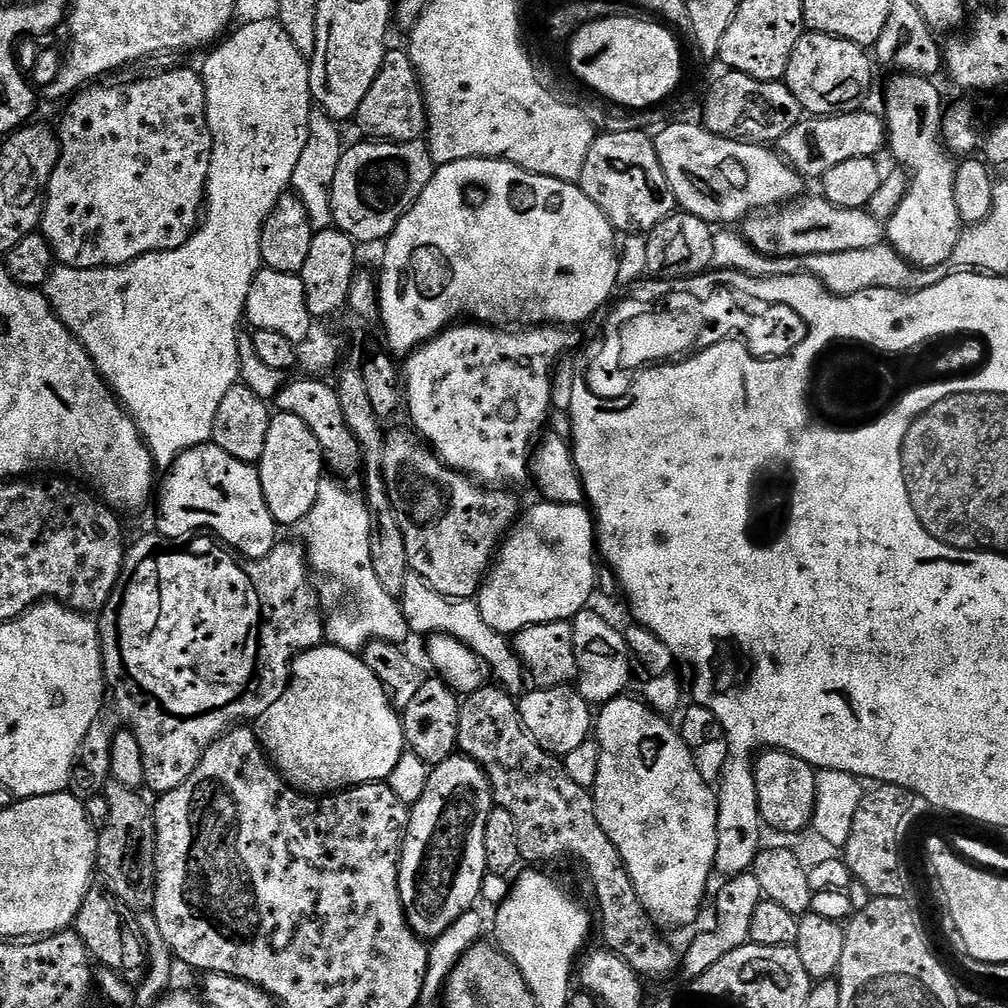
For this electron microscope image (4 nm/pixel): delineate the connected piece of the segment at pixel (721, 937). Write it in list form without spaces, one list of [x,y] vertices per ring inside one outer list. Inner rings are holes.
[[[750,870],[725,879],[723,882],[725,884],[721,886],[720,893],[716,896],[717,928],[713,932],[704,932],[701,936],[694,937],[688,953],[685,956],[683,953],[682,972],[684,968],[688,978],[700,976],[706,970],[710,970],[710,966],[714,966],[718,958],[738,950],[750,941],[750,922],[754,918],[754,910],[758,910],[764,895],[762,886],[758,886],[758,878]]]

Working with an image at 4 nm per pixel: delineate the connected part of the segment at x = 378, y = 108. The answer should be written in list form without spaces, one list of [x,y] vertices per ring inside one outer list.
[[[385,51],[378,78],[374,78],[374,86],[366,90],[366,98],[362,98],[362,106],[358,106],[354,124],[368,135],[365,137],[376,142],[410,142],[425,135],[428,111],[424,105],[424,87],[420,85],[420,75],[407,51]]]

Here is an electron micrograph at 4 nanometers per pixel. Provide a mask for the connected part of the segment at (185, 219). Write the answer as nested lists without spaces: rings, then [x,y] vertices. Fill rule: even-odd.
[[[172,68],[169,72],[160,72],[157,76],[146,77],[145,80],[132,80],[129,84],[104,83],[108,82],[85,87],[63,105],[64,117],[60,120],[60,128],[58,127],[60,157],[54,166],[48,191],[44,194],[44,216],[40,220],[39,231],[50,242],[53,257],[66,268],[117,268],[151,252],[174,250],[195,234],[202,219],[202,209],[206,204],[212,135],[206,118],[203,75],[197,69],[195,72],[192,68]]]

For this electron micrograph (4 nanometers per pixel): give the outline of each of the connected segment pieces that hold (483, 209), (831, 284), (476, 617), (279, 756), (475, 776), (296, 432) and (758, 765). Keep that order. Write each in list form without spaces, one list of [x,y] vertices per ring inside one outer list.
[[[470,158],[449,164],[439,165],[433,171],[426,190],[410,206],[408,213],[398,222],[398,226],[388,237],[384,248],[384,269],[378,272],[380,289],[379,323],[384,323],[384,332],[388,335],[387,347],[397,357],[404,358],[416,351],[427,340],[440,335],[457,318],[467,318],[472,322],[487,322],[492,326],[539,326],[554,324],[557,326],[576,326],[584,324],[608,299],[612,291],[620,284],[620,252],[616,248],[618,233],[612,223],[586,198],[579,183],[559,180],[553,176],[539,176],[537,172],[528,172],[511,164],[509,160],[490,160],[487,158]]]
[[[720,230],[712,237],[714,242],[713,265],[717,269],[732,268],[751,276],[803,276],[818,278],[835,296],[858,294],[871,288],[885,288],[899,292],[917,292],[934,286],[945,275],[944,268],[915,268],[885,242],[870,246],[870,250],[846,250],[842,254],[814,254],[813,256],[764,256],[749,246],[743,235],[736,230]]]
[[[415,574],[408,575],[398,599],[408,623],[409,633],[435,634],[441,632],[447,636],[458,638],[491,671],[492,668],[496,671],[497,678],[501,680],[497,681],[507,691],[513,694],[520,694],[525,691],[526,673],[520,665],[516,651],[512,649],[509,637],[503,632],[496,632],[490,626],[486,626],[480,613],[480,605],[475,599],[452,600],[449,596],[438,594],[438,590],[434,590],[423,578]]]
[[[327,642],[318,648],[308,648],[292,661],[288,687],[278,698],[278,702],[274,702],[274,706],[270,706],[270,710],[266,710],[266,714],[262,714],[259,720],[255,721],[254,731],[256,739],[260,741],[261,748],[264,749],[268,759],[272,761],[276,771],[301,794],[335,794],[343,792],[346,788],[356,788],[360,784],[387,781],[388,775],[394,770],[394,766],[398,766],[398,758],[404,755],[406,751],[404,722],[401,713],[393,708],[391,700],[388,699],[388,691],[384,689],[382,682],[378,682],[378,678],[374,678],[370,666],[366,666],[364,659],[357,653],[336,648]]]
[[[451,756],[429,771],[426,794],[411,805],[408,829],[404,831],[404,844],[400,848],[400,897],[408,925],[417,936],[435,938],[442,935],[463,912],[472,910],[481,899],[483,878],[489,873],[486,866],[486,818],[490,818],[493,807],[489,780],[468,756]]]
[[[277,411],[268,421],[266,446],[258,467],[262,494],[277,525],[299,525],[300,520],[310,514],[310,506],[314,506],[314,498],[318,498],[318,486],[326,476],[324,451],[318,446],[318,438],[310,434],[310,426],[294,414]]]
[[[764,750],[755,757],[752,773],[761,821],[769,829],[796,834],[811,825],[813,810],[816,808],[817,769],[789,752]]]

